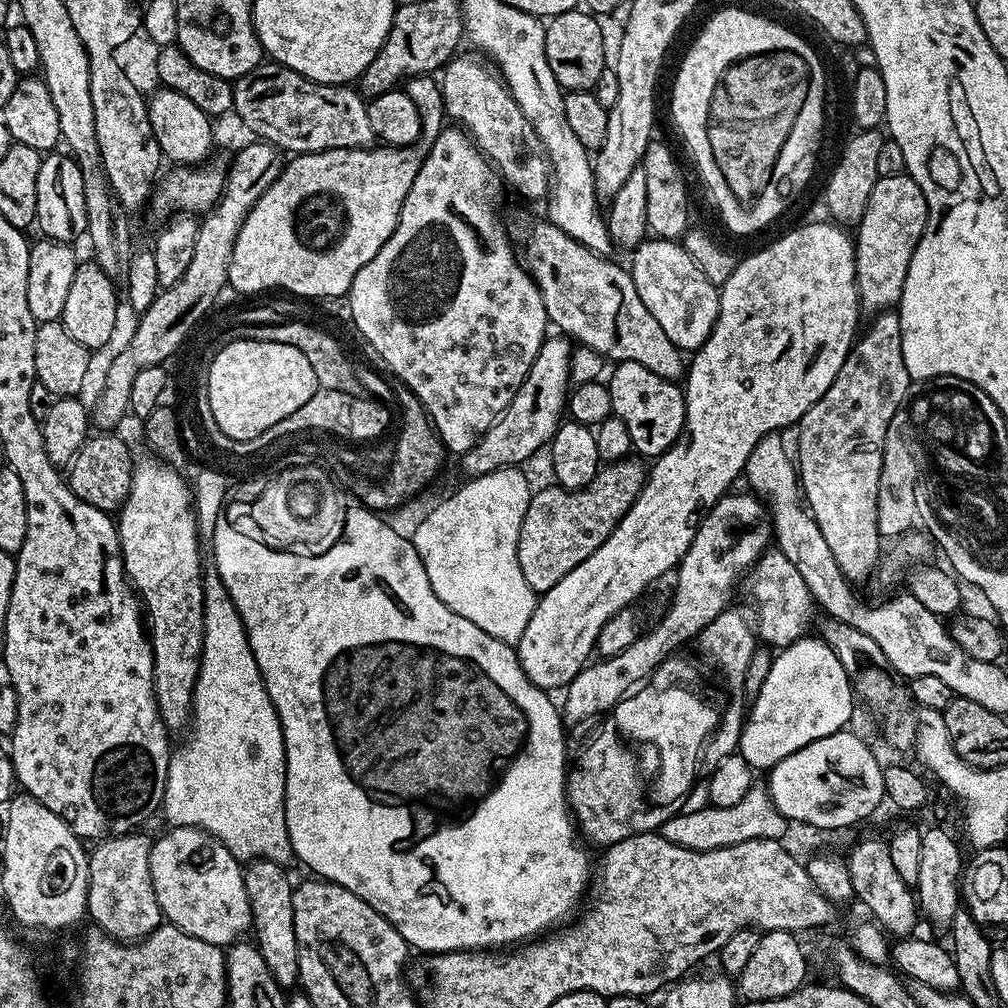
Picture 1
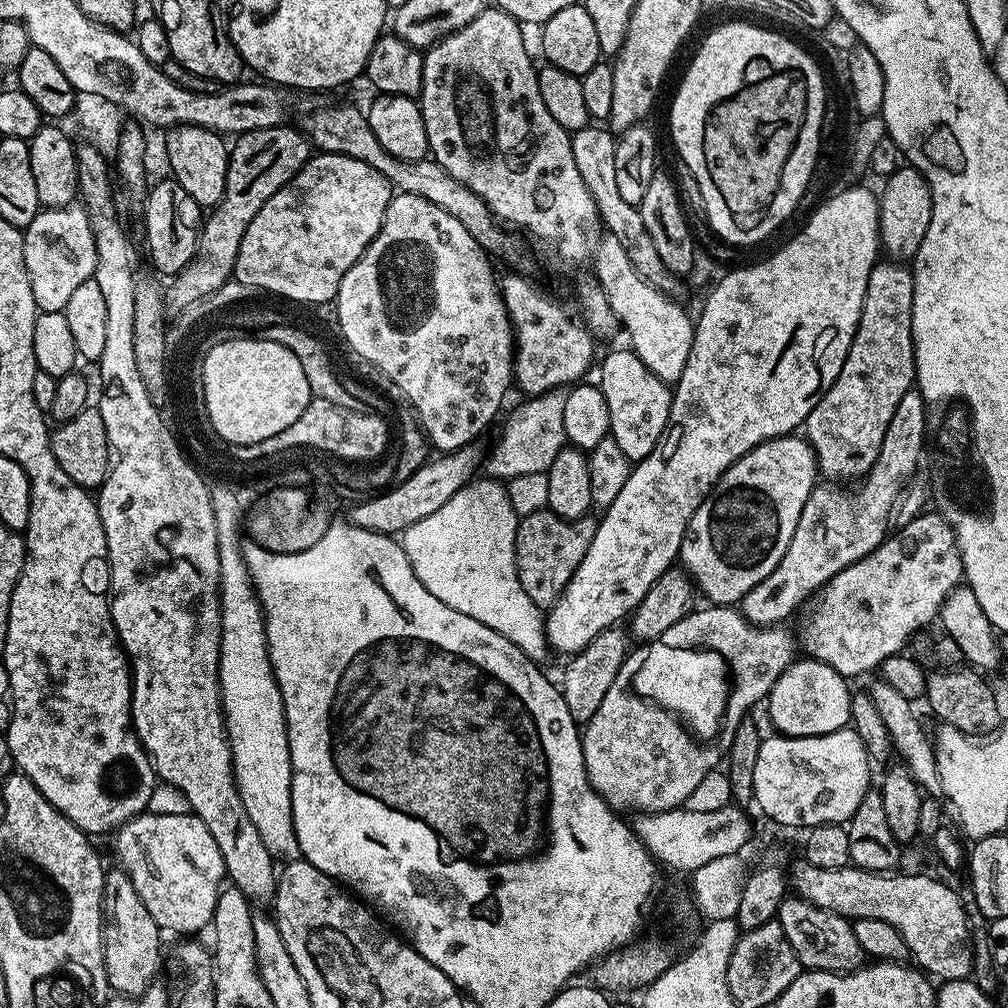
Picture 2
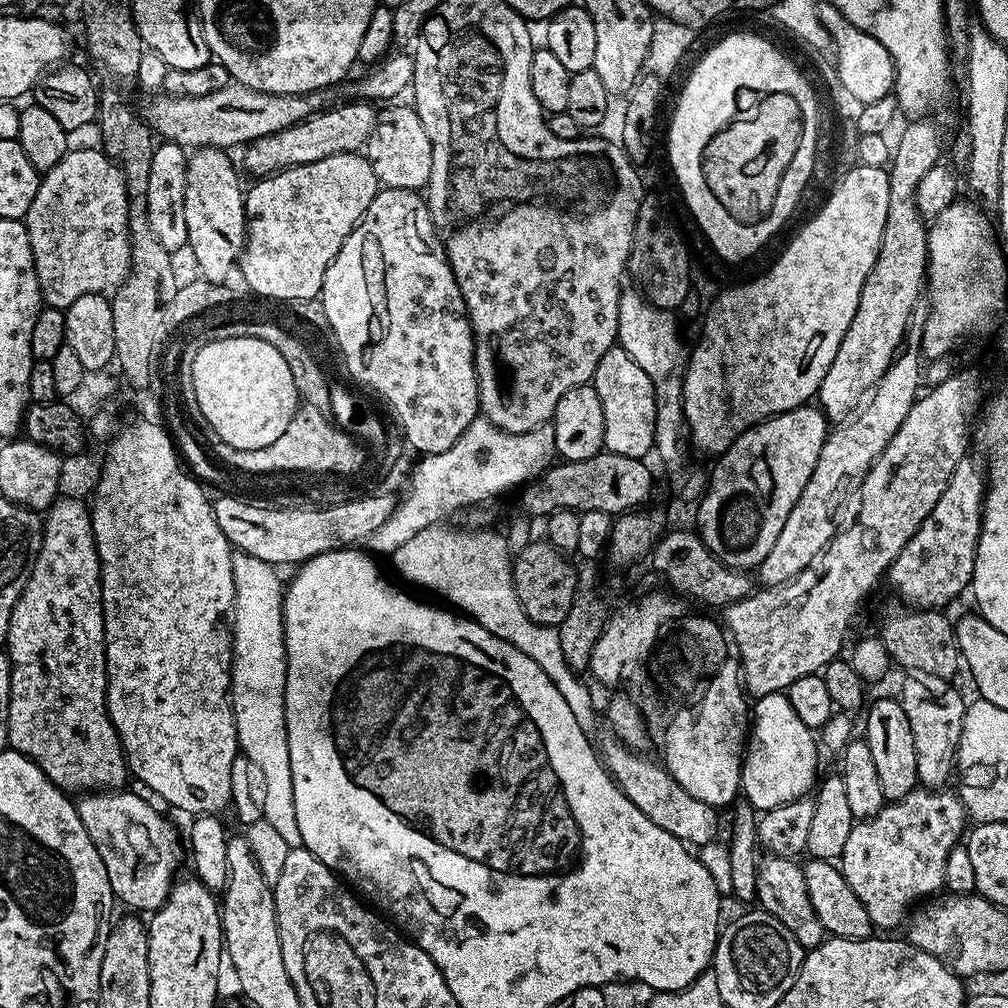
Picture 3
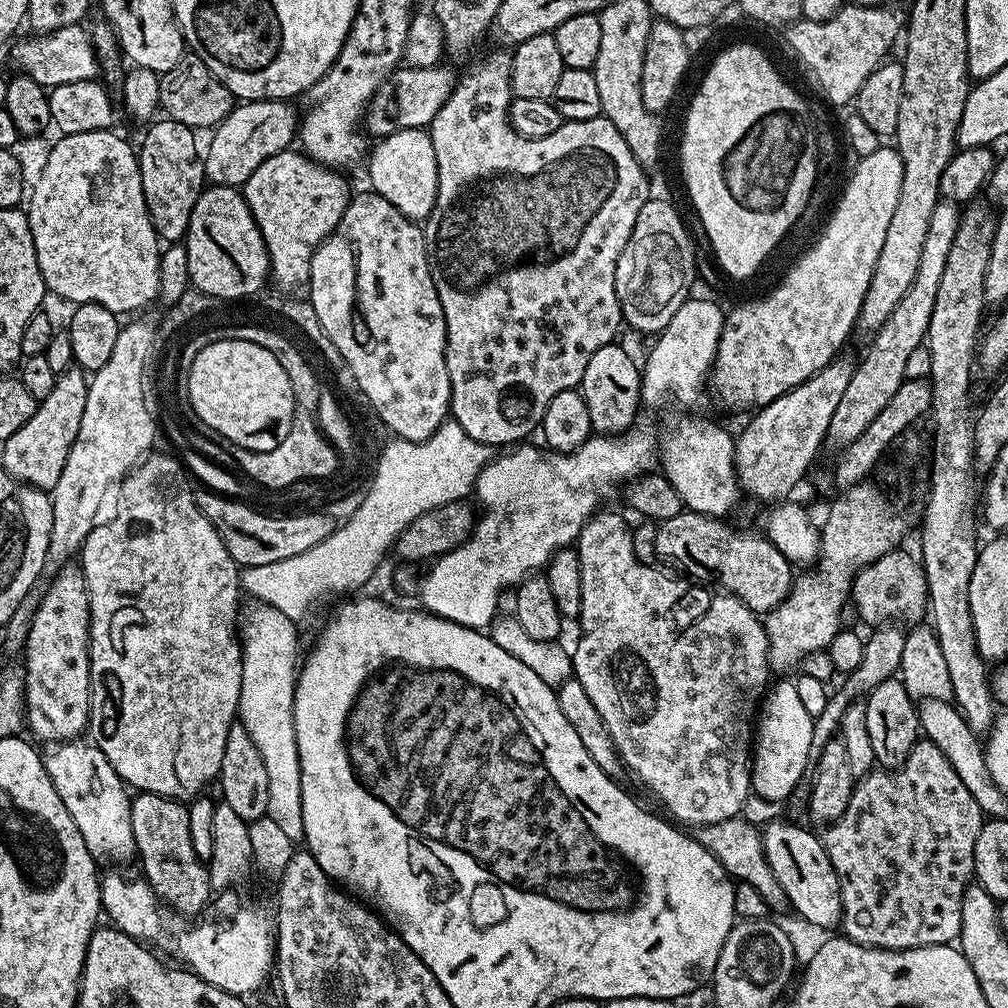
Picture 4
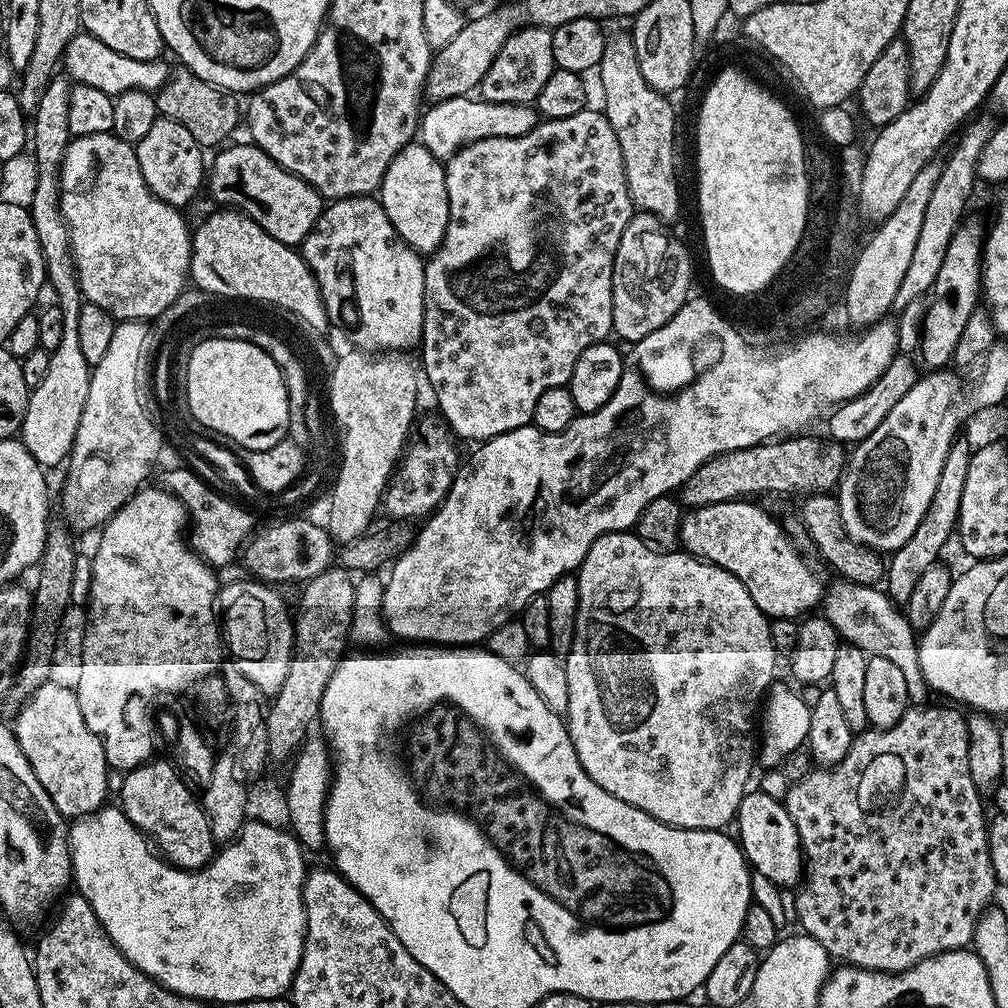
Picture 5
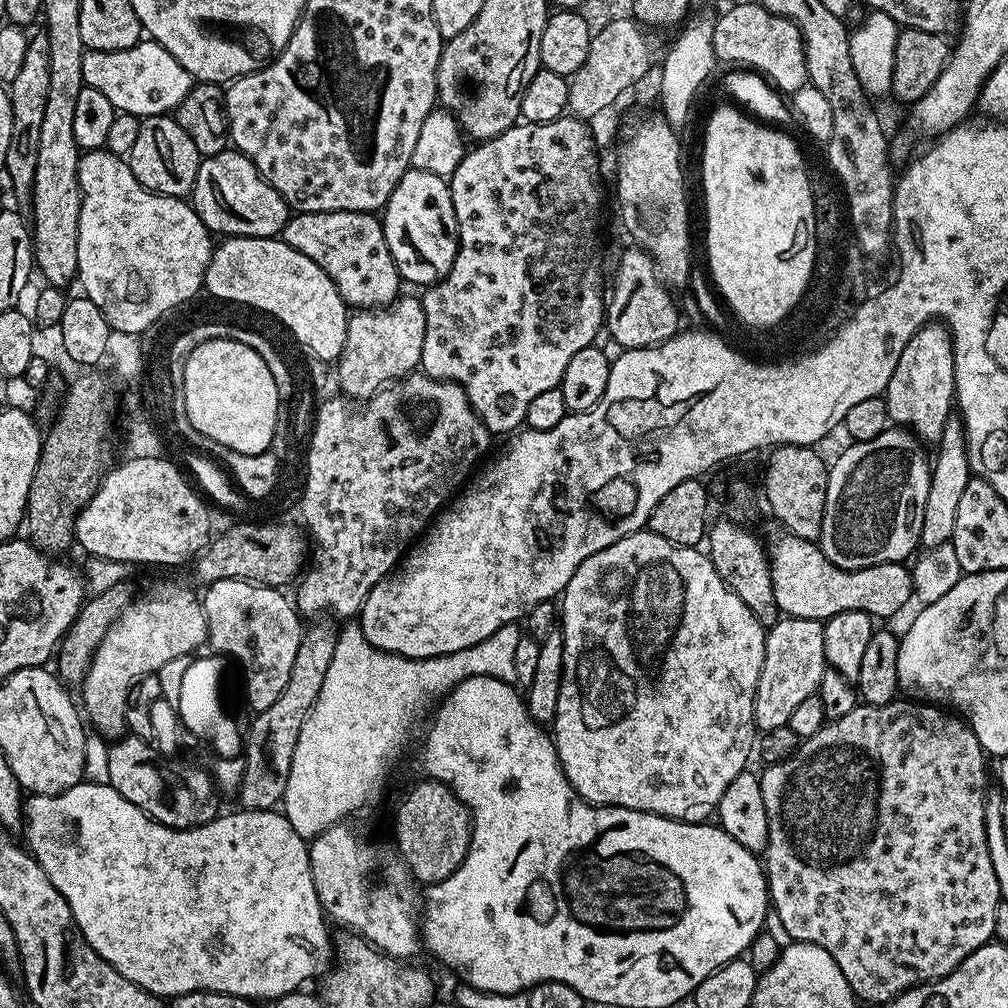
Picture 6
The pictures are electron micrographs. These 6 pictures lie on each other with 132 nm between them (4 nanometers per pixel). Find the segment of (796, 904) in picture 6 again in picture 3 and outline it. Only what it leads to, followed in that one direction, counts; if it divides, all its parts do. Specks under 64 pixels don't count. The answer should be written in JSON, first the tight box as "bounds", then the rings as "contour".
{"bounds":[838,786,966,929],"contour":[[[918,786],[906,798],[885,803],[884,809],[878,815],[853,823],[850,838],[846,841],[846,850],[842,850],[838,867],[850,890],[858,894],[858,902],[866,906],[866,914],[870,914],[873,929],[896,928],[900,923],[901,927],[917,905],[935,897],[945,887],[946,860],[956,845],[961,843],[966,832],[964,803],[955,791],[948,791],[928,791]]]}

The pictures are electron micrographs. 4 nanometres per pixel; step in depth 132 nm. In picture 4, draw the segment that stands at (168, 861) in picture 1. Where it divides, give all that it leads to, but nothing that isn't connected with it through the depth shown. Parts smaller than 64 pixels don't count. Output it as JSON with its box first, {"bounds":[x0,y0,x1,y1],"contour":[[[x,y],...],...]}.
{"bounds":[43,739,137,862],"contour":[[[83,739],[61,740],[47,745],[43,749],[46,774],[50,774],[50,782],[54,782],[54,790],[58,790],[58,798],[70,810],[70,818],[74,818],[74,826],[78,826],[78,834],[82,834],[82,842],[86,842],[86,850],[98,862],[104,860],[128,860],[137,855],[136,843],[132,837],[130,810],[132,801],[129,789],[120,775],[110,766],[106,754],[91,742]]]}

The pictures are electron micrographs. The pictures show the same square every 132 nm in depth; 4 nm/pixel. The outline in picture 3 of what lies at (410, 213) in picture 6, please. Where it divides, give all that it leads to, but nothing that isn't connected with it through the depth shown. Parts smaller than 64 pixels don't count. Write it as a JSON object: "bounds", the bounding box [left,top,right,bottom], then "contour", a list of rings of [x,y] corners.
{"bounds":[366,102,434,190],"contour":[[[392,102],[379,109],[376,125],[366,145],[366,155],[376,179],[383,187],[424,190],[428,187],[430,166],[434,166],[430,138],[415,107],[408,102],[400,103]]]}

